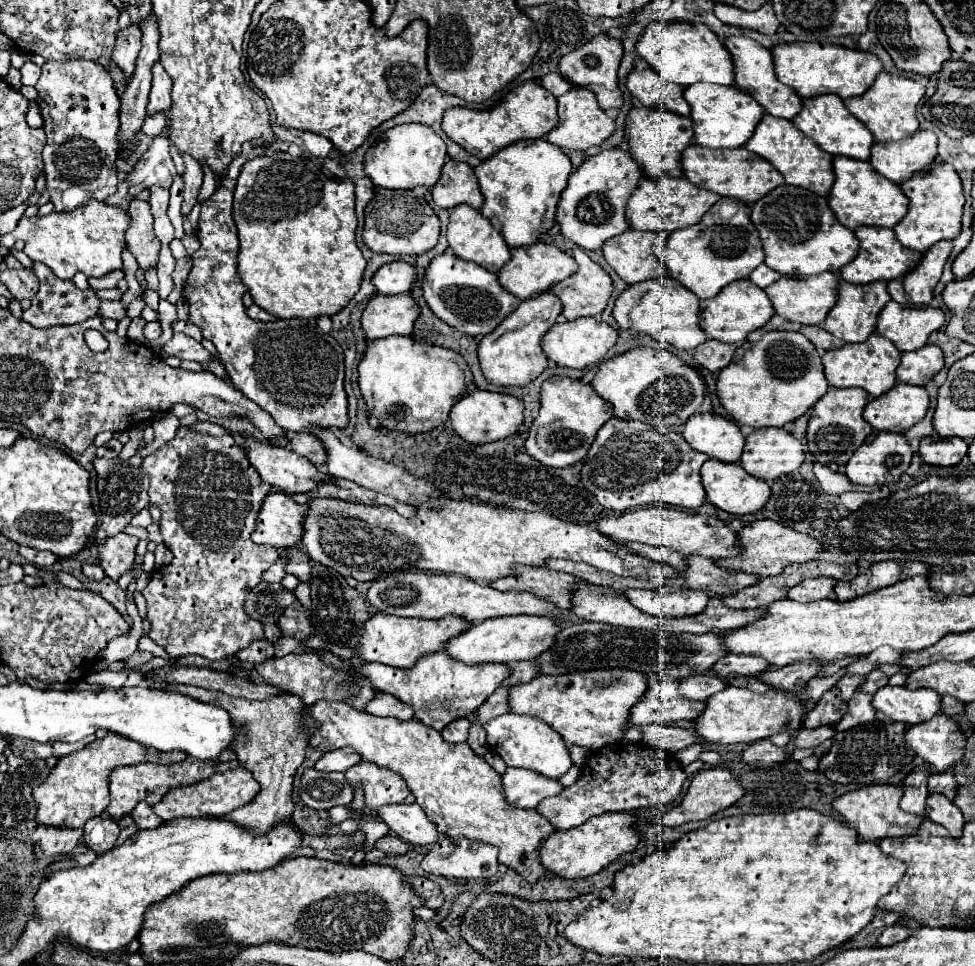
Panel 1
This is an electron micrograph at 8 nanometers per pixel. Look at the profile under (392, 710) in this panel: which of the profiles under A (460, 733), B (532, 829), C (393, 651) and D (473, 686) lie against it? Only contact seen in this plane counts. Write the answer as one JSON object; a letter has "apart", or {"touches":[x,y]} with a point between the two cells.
{"A":"apart","B":{"touches":[387,716]},"C":"apart","D":{"touches":[399,700]}}

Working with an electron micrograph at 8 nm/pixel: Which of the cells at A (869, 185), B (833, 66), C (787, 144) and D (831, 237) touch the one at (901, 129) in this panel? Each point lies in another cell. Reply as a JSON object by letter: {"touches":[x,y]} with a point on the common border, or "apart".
{"A":"apart","B":{"touches":[866,90]},"C":"apart","D":"apart"}

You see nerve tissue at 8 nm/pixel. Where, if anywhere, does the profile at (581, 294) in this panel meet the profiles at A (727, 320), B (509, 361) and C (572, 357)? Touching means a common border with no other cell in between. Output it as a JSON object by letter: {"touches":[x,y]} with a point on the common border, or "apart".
{"A":"apart","B":{"touches":[559,300]},"C":{"touches":[579,317]}}

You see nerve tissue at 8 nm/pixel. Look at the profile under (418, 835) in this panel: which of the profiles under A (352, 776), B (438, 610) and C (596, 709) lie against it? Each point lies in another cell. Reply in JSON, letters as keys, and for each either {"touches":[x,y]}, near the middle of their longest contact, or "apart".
{"A":{"touches":[394,803]},"B":"apart","C":"apart"}

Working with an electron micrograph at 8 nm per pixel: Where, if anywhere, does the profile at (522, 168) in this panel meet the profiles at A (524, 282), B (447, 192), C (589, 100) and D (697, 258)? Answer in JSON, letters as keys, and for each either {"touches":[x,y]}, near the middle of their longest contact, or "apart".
{"A":{"touches":[526,245]},"B":{"touches":[479,188]},"C":{"touches":[554,144]},"D":"apart"}

